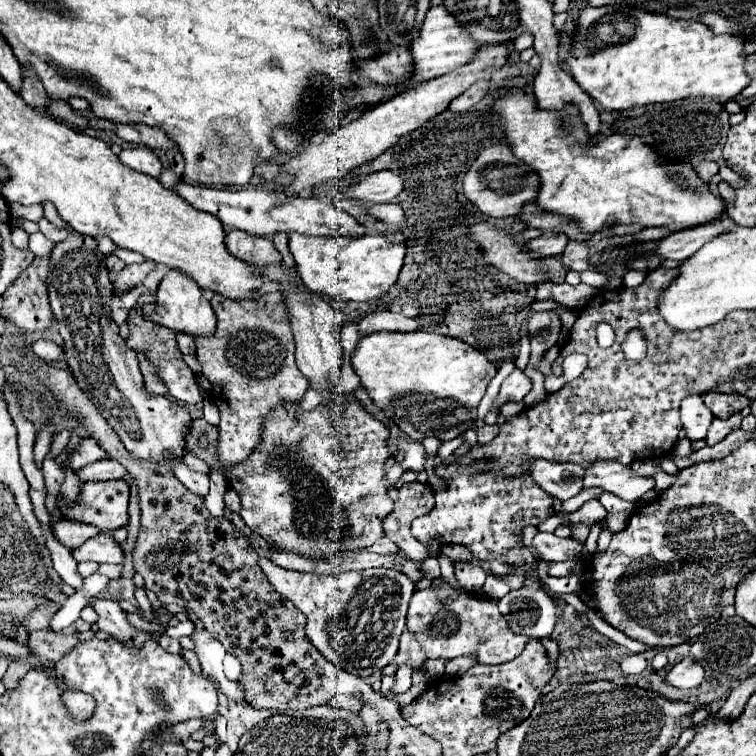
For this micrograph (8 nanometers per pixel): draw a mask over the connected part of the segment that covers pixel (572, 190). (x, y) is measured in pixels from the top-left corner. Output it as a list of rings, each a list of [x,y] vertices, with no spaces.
[[[512,87],[492,101],[490,111],[498,117],[506,145],[520,161],[534,167],[540,179],[534,205],[540,211],[572,219],[582,233],[604,229],[610,217],[614,217],[616,225],[664,227],[668,231],[728,217],[726,201],[712,193],[694,167],[660,157],[652,145],[644,145],[636,135],[608,129],[592,137],[572,103],[560,111],[540,109],[532,95]]]

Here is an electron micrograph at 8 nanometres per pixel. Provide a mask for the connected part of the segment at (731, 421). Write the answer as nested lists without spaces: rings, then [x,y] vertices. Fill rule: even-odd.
[[[734,413],[734,415],[728,417],[728,419],[714,419],[712,425],[710,425],[710,429],[708,429],[706,443],[708,443],[708,445],[714,445],[714,443],[722,441],[732,429],[738,429],[738,427],[740,427],[740,421],[742,421],[740,413]]]

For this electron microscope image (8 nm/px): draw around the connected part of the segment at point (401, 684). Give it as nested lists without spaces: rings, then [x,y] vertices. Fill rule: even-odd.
[[[400,665],[398,673],[396,673],[396,685],[392,687],[392,691],[404,693],[404,691],[408,691],[410,685],[412,685],[412,669],[408,669],[408,665]]]

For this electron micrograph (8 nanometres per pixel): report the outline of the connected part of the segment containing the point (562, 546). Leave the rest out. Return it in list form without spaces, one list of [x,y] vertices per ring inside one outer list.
[[[536,533],[532,539],[532,547],[540,553],[544,561],[568,561],[578,559],[582,551],[582,543],[574,539],[560,539],[554,533]]]

